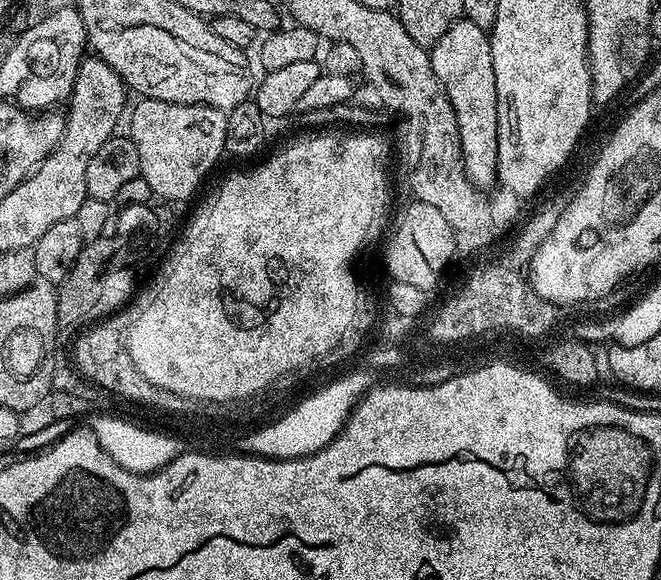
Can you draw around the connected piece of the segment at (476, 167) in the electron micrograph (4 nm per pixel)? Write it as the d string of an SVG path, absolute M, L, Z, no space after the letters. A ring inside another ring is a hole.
M466 19L457 20L437 44L430 49L434 74L450 98L454 118L458 118L458 134L464 155L464 169L470 182L481 190L497 183L498 94L494 78L492 41L485 29Z

